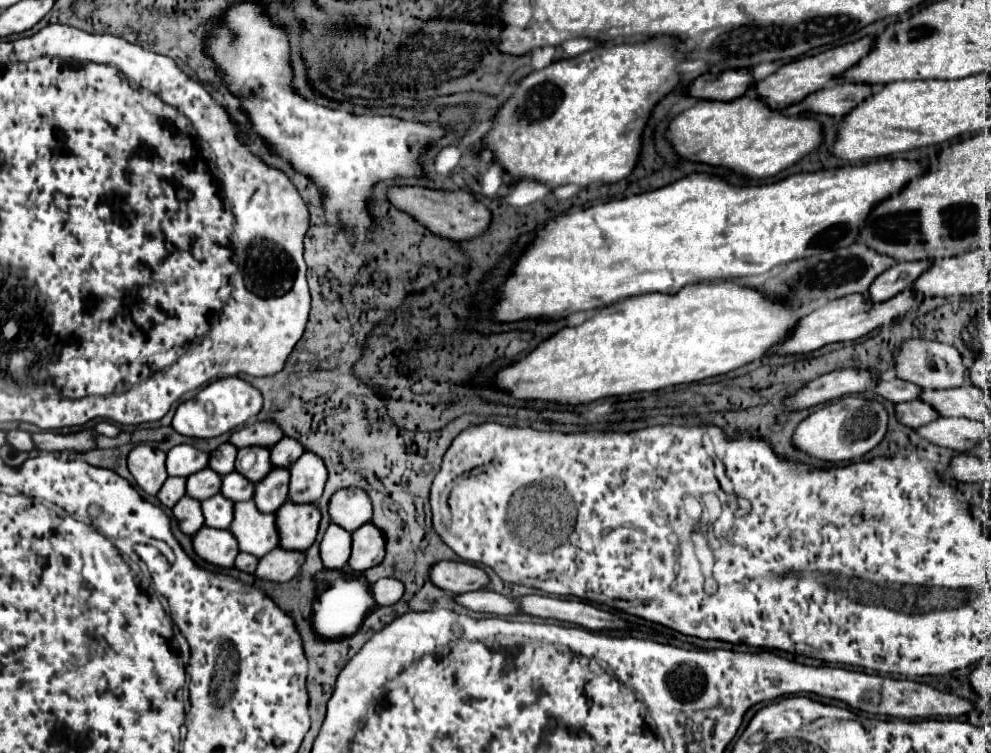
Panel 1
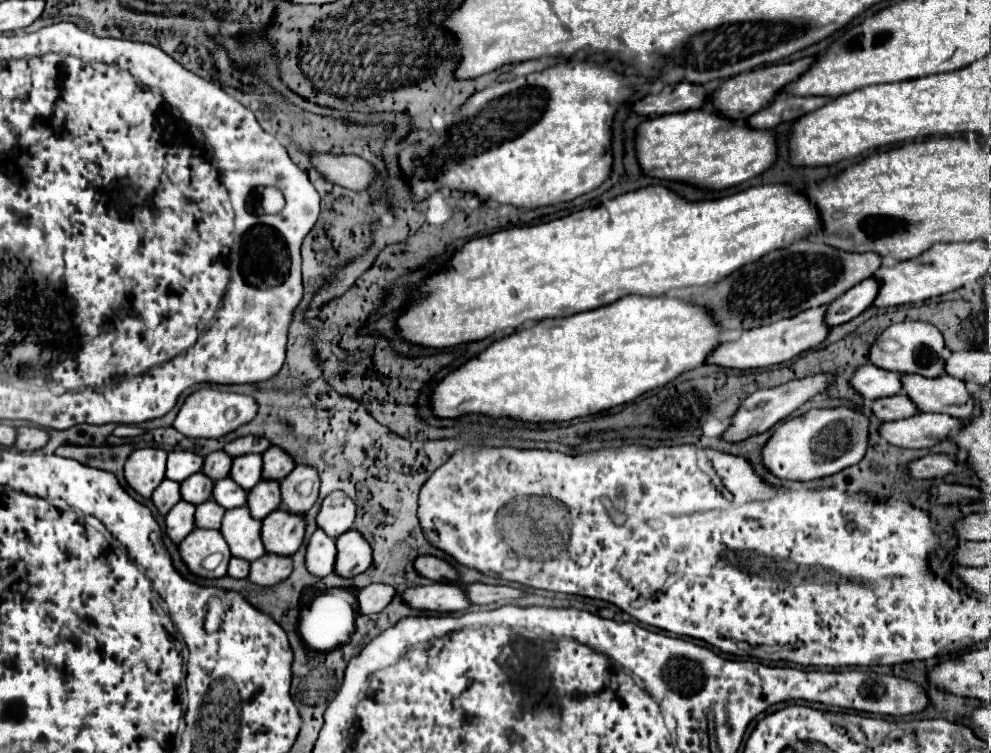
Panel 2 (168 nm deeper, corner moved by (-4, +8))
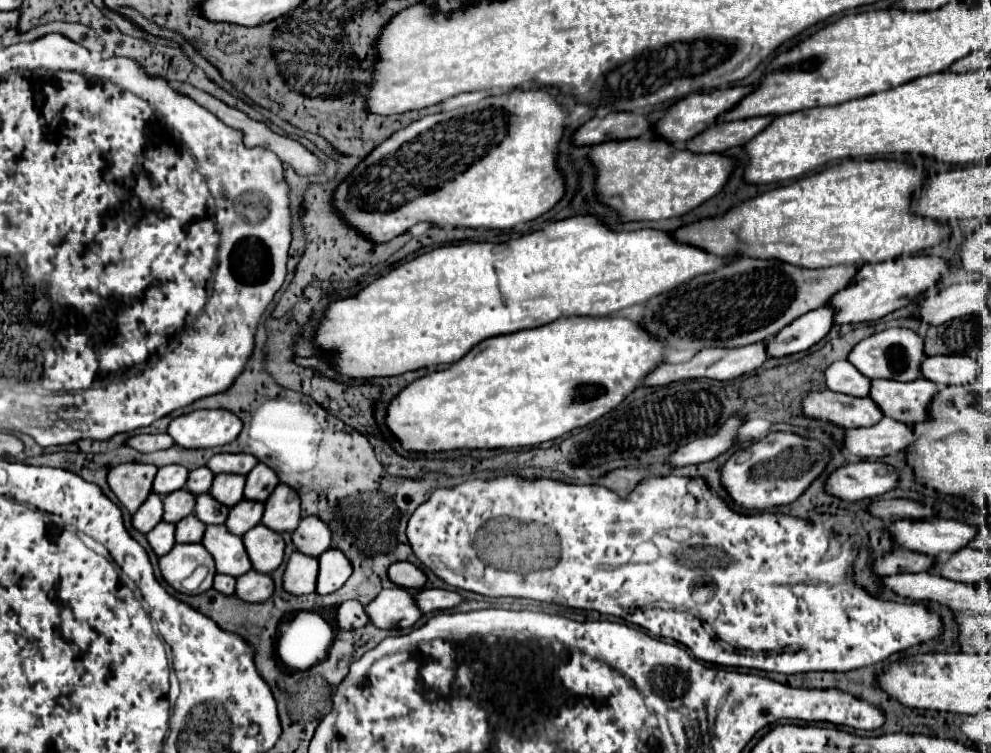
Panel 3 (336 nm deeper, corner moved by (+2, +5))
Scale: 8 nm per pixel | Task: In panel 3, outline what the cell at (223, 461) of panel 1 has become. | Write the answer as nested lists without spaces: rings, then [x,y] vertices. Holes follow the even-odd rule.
[[[199,467],[199,469],[195,469],[195,471],[189,473],[185,489],[191,491],[193,495],[201,495],[201,493],[209,491],[211,483],[213,483],[213,473],[207,467]]]

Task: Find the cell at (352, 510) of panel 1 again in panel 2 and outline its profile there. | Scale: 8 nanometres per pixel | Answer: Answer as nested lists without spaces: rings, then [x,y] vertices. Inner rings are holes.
[[[337,490],[337,492],[331,492],[321,502],[321,510],[317,514],[317,524],[329,536],[337,538],[343,532],[353,528],[355,516],[357,516],[357,504],[345,492]]]

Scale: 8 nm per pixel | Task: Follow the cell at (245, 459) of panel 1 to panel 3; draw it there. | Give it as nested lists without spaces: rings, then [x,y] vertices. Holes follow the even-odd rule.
[[[215,475],[209,495],[225,507],[233,507],[243,499],[243,475]]]

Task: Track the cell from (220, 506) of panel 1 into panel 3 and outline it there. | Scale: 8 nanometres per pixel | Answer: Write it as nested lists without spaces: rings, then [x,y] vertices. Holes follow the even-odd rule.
[[[183,519],[175,525],[175,541],[177,543],[201,543],[201,535],[205,533],[205,525],[199,523],[199,519]]]

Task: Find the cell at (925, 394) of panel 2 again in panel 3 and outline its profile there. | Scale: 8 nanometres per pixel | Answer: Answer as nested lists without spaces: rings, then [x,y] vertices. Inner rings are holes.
[[[919,377],[909,383],[873,379],[869,399],[881,409],[885,417],[891,417],[901,423],[917,423],[925,421],[925,407],[935,393],[935,383],[929,383],[929,379],[925,377]]]

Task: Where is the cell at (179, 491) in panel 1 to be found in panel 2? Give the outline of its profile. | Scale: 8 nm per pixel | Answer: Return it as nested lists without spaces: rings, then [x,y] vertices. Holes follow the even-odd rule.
[[[165,478],[165,480],[155,488],[155,492],[153,492],[151,498],[153,498],[157,510],[159,510],[161,514],[167,514],[167,512],[181,500],[179,484],[173,482],[173,480],[169,480],[169,478]]]

